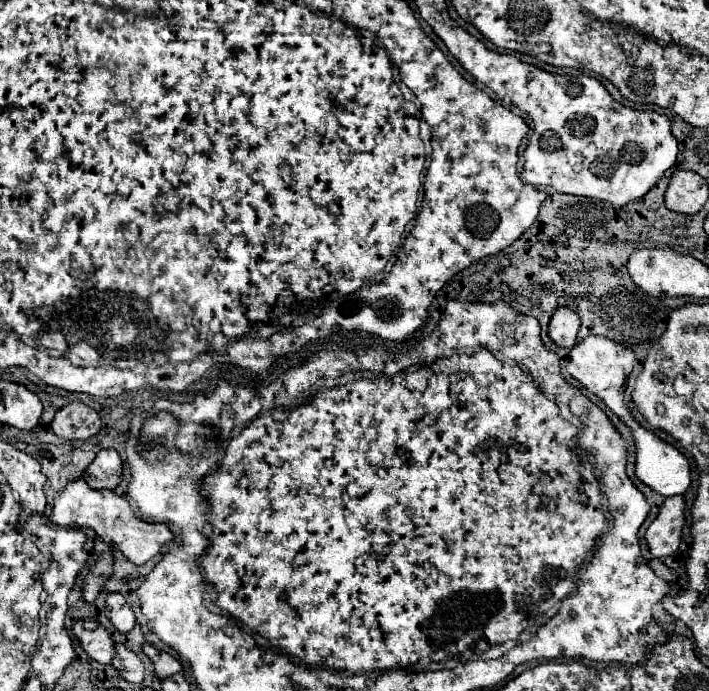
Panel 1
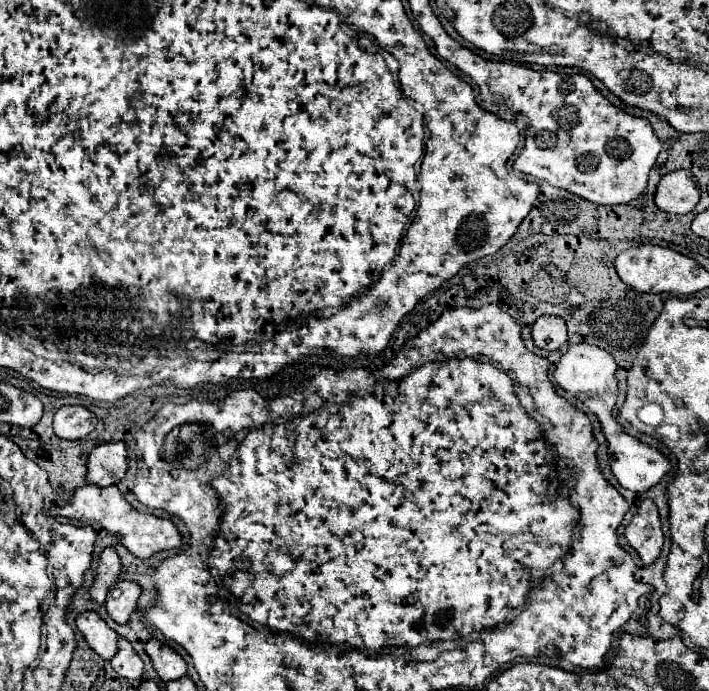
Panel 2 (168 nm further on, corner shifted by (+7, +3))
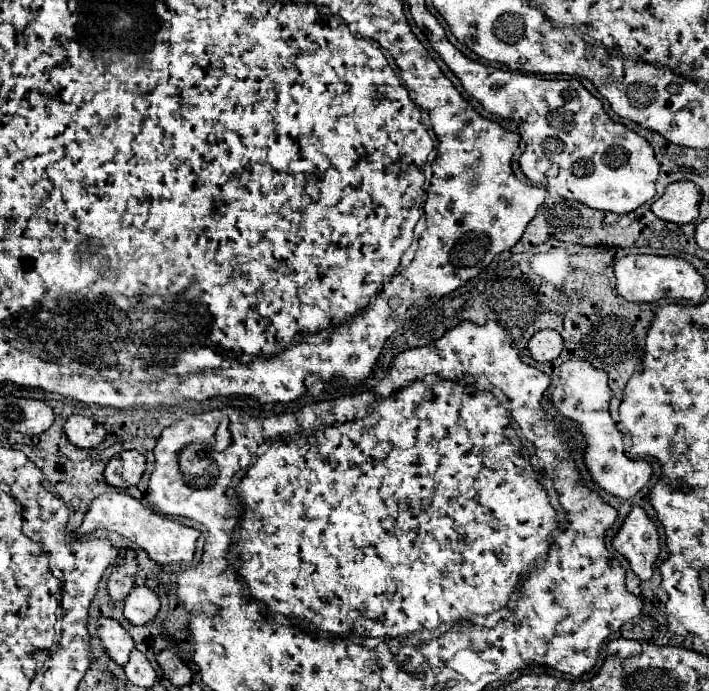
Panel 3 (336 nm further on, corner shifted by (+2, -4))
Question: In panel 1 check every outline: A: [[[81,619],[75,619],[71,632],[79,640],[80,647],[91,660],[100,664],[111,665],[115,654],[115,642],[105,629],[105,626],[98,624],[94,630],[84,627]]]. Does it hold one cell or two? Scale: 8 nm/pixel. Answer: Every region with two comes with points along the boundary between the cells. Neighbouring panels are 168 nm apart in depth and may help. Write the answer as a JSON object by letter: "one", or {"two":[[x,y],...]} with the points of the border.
{"A":"one"}

